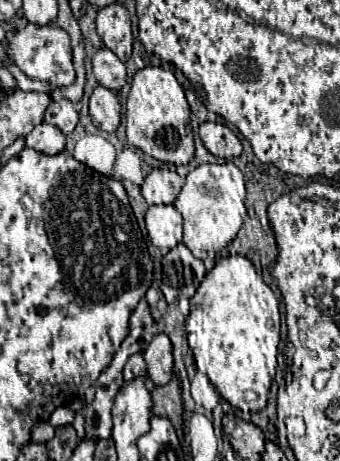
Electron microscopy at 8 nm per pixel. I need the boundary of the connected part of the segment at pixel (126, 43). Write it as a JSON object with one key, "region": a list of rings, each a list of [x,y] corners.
{"region":[[[122,3],[106,5],[98,11],[96,29],[104,45],[116,53],[120,61],[126,61],[132,53],[132,29],[130,13]]]}

